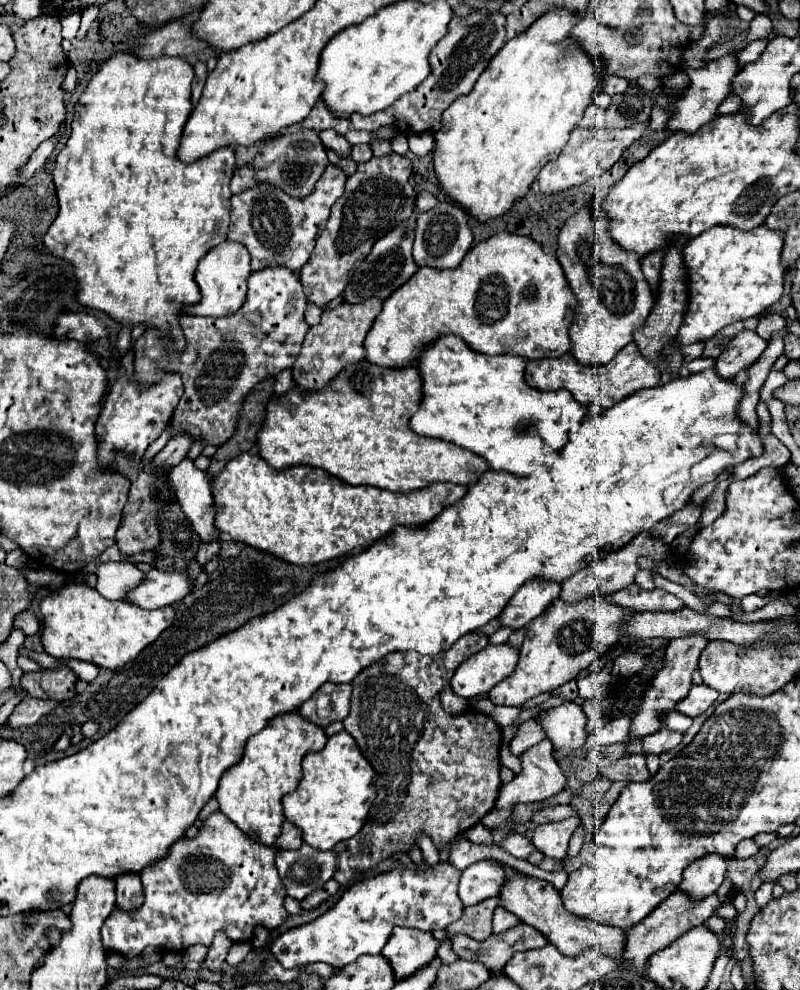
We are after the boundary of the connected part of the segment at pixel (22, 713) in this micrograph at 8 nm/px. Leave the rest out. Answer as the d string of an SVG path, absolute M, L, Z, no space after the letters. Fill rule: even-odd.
M27 698L19 702L13 710L13 714L7 718L9 728L21 728L21 726L33 726L43 714L57 708L57 702L53 700L39 700L39 698Z

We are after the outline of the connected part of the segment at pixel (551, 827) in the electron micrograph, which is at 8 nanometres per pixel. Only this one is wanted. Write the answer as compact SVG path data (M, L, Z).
M579 816L565 818L561 822L553 822L553 824L541 824L541 826L535 828L535 832L531 836L531 842L545 856L563 860L565 854L567 854L569 838L579 824L581 824Z

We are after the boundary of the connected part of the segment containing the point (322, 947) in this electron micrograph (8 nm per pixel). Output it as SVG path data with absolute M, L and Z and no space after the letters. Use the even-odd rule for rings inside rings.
M439 862L435 868L425 864L423 870L391 870L353 884L339 902L323 916L309 924L291 928L275 938L271 952L283 968L299 968L313 962L327 962L343 968L361 954L379 954L385 946L393 926L407 926L417 930L447 928L459 920L459 884L461 872L449 862Z

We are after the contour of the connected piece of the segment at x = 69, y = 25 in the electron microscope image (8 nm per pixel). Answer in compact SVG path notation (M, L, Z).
M69 14L69 16L61 16L61 26L63 26L63 38L65 40L73 40L77 30L79 30L79 22L81 16L79 14Z

